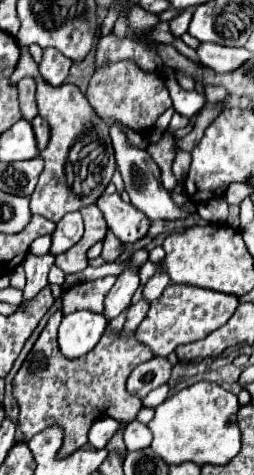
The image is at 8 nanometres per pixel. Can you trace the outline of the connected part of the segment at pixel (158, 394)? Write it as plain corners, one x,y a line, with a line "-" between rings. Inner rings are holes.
164,383
164,385
156,387
154,391
150,391
150,393
142,399
142,403
144,403
146,407
158,407
166,397
168,397
168,385

